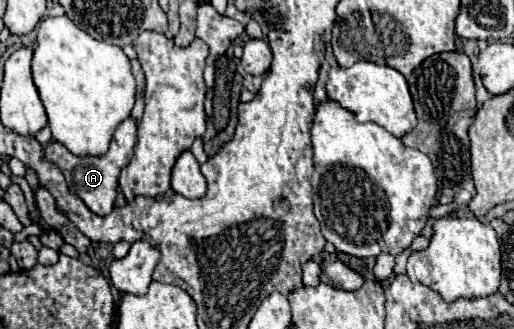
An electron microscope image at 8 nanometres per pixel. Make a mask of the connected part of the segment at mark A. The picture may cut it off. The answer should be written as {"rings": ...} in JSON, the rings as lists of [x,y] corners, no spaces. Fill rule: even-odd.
{"rings":[[[126,118],[114,132],[112,136],[112,144],[110,150],[104,156],[92,158],[92,156],[74,156],[70,154],[62,144],[58,144],[56,140],[50,140],[44,146],[44,158],[50,160],[52,164],[56,164],[68,184],[68,190],[78,196],[94,214],[98,216],[106,216],[114,210],[114,200],[118,194],[118,176],[120,170],[130,162],[132,154],[134,154],[134,144],[136,144],[136,122],[132,118]]]}

